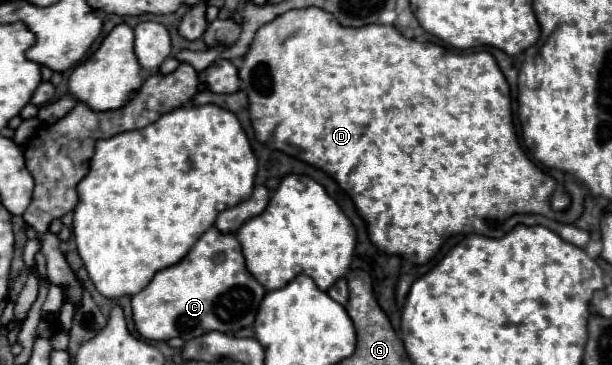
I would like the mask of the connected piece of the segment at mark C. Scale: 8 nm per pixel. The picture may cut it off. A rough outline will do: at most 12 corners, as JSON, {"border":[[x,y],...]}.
{"border":[[209,228],[133,296],[147,340],[255,322],[265,296],[233,234]]}

